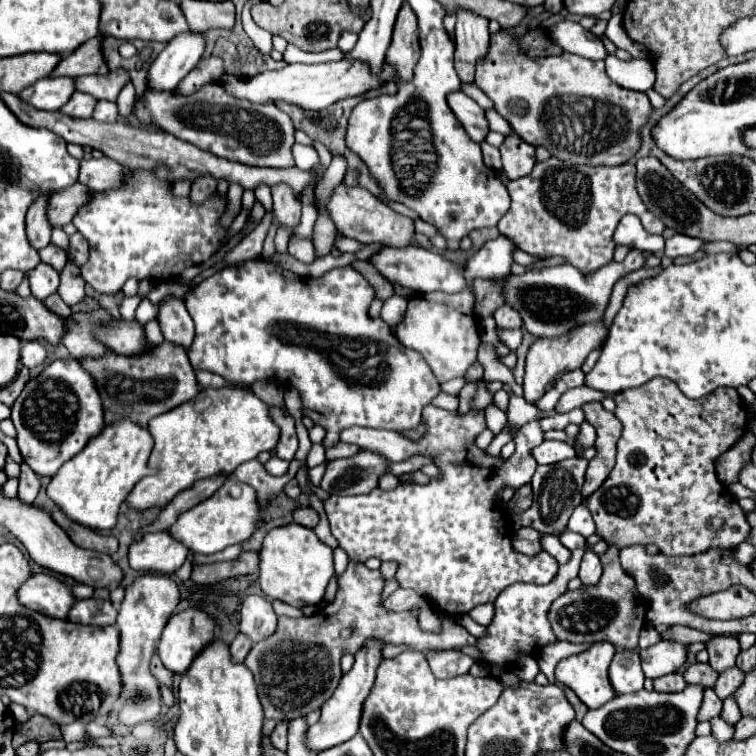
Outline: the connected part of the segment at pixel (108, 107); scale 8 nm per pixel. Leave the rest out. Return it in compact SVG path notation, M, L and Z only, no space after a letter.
M97 101L93 119L95 119L95 121L109 121L109 123L113 123L113 121L117 119L117 103Z

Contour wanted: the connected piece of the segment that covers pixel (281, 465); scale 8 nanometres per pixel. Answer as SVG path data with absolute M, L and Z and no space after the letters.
M271 455L271 459L265 463L265 469L271 475L287 475L289 461L283 461L283 459L277 459L275 455Z

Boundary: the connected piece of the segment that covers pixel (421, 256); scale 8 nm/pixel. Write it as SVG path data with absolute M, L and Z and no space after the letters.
M383 247L375 257L371 257L375 269L383 273L383 277L391 283L399 283L413 291L429 293L429 291L443 291L443 293L459 293L467 287L467 279L463 277L465 265L457 265L439 253L421 249L421 247L403 247L403 249L389 249Z

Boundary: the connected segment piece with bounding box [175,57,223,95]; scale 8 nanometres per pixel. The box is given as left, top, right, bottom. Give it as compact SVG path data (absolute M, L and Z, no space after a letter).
M209 57L197 63L197 67L177 85L175 93L177 95L191 95L195 91L199 91L203 85L219 81L219 77L223 75L223 61L219 57Z

